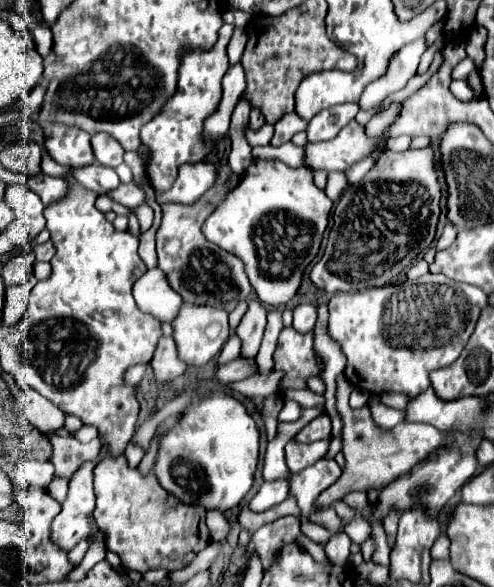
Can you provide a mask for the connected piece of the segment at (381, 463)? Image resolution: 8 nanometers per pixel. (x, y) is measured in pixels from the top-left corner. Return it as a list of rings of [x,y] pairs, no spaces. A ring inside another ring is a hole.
[[[343,374],[337,378],[337,410],[343,420],[341,430],[341,442],[343,442],[343,454],[345,454],[345,466],[337,482],[333,482],[329,488],[325,488],[317,500],[317,510],[327,510],[335,502],[341,502],[351,492],[367,492],[371,488],[383,490],[387,484],[397,480],[401,474],[407,474],[415,464],[425,460],[435,448],[445,444],[447,438],[443,432],[435,430],[427,424],[415,424],[415,422],[401,422],[393,430],[383,430],[371,420],[371,410],[365,404],[359,410],[349,408],[349,394],[353,386],[343,378]]]

